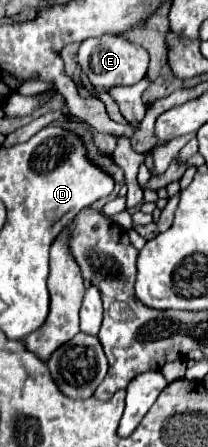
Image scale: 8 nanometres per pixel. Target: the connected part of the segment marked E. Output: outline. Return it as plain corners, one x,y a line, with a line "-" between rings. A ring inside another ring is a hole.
102,36
102,38
88,38
80,44
78,50
78,64
88,80
96,88
110,88
110,86
132,86
140,82
148,70
148,52
132,44
122,36

